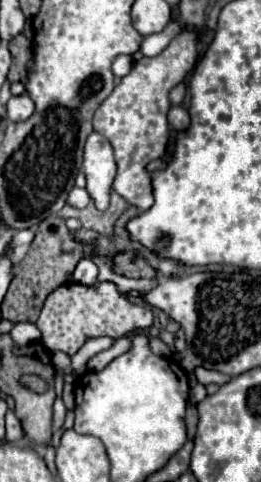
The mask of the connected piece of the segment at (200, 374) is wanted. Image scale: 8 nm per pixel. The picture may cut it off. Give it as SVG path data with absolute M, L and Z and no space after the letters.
M197 367L195 369L195 377L199 383L203 385L209 385L209 383L217 383L217 385L223 385L227 383L231 377L229 375L223 375L219 371L209 371L209 369L203 369L203 367Z

